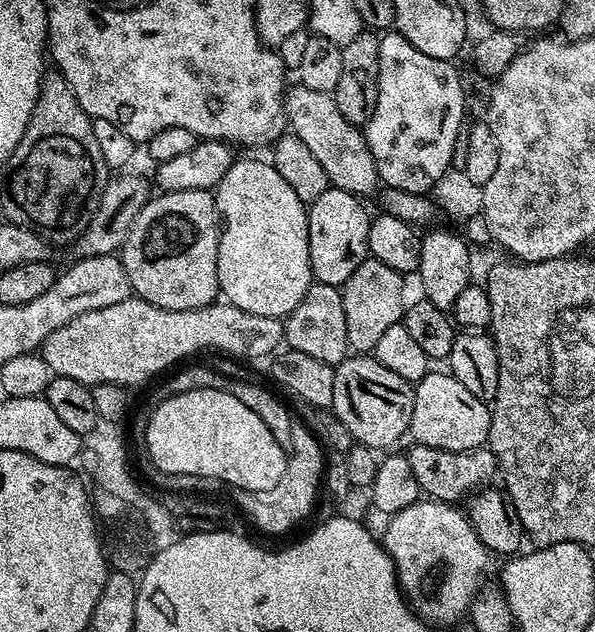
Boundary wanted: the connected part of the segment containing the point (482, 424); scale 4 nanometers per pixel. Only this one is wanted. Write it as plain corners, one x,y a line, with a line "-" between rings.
428,371
423,378
414,386
415,402
413,403
413,415
411,416
411,427
409,430
410,436
415,436
414,440
421,445
428,445
429,447
437,447
445,451
469,451
470,449
478,449
487,445
487,436
489,435
489,427
491,426
491,410
488,402
477,399
477,395
472,395
461,383
457,383
457,379
451,376
450,372
443,371
443,373
435,373
435,371

